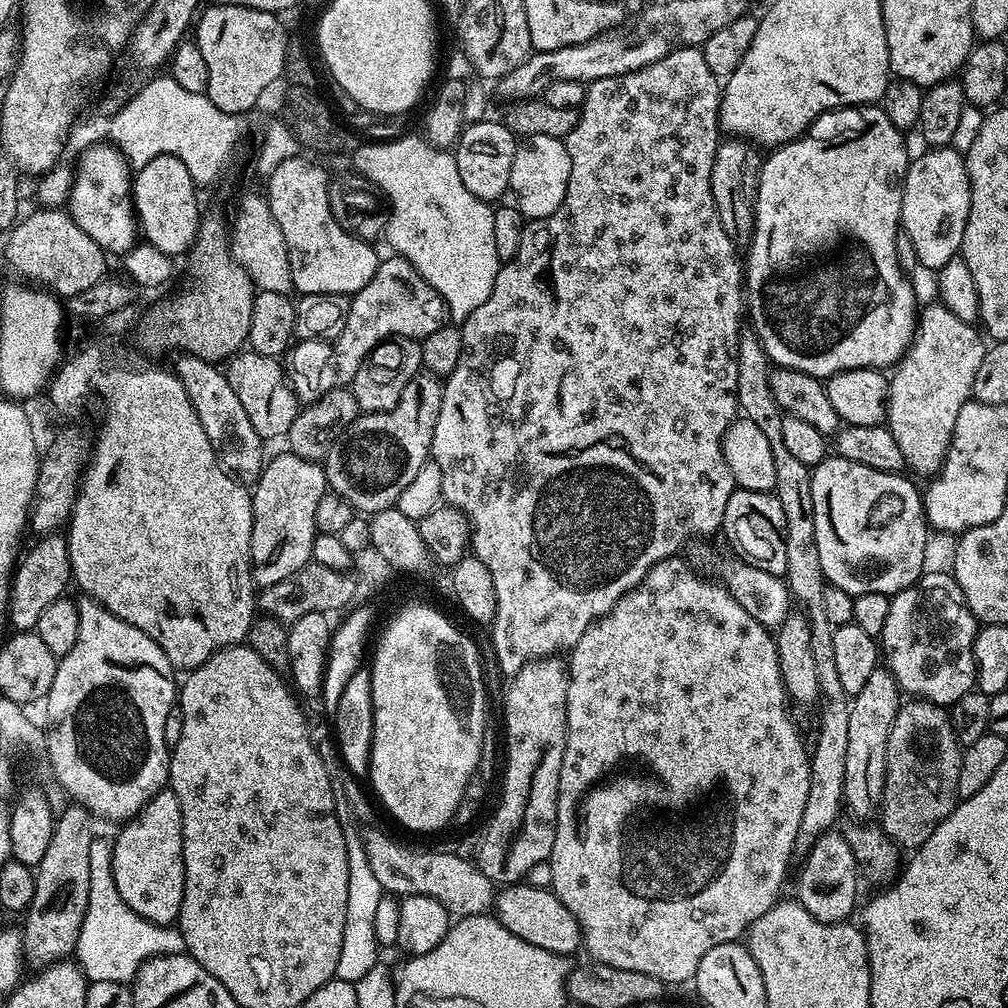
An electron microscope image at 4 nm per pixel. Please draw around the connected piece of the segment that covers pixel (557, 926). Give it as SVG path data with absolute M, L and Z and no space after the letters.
M527 882L501 887L494 896L494 916L503 928L531 944L551 948L561 954L569 954L581 947L580 928L576 919L547 887L536 887Z

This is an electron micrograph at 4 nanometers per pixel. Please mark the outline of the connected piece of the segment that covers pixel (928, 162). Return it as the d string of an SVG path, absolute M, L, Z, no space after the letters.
M951 146L929 147L913 159L904 175L900 224L917 251L919 267L939 270L957 259L966 218L970 214L970 182L964 156Z

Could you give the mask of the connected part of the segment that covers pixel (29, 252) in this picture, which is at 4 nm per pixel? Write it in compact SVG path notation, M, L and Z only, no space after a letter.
M44 206L41 209L41 212L30 213L24 221L21 219L7 233L8 245L4 248L4 256L9 264L16 271L34 279L31 281L42 280L46 283L43 285L49 286L62 298L77 296L82 290L88 290L94 282L105 279L107 272L104 271L108 268L107 262L104 261L106 253L98 246L98 242L94 242L94 238L90 238L90 234L86 234L86 230L82 230L82 226L78 226L78 222L74 222L74 218L67 211L56 206Z

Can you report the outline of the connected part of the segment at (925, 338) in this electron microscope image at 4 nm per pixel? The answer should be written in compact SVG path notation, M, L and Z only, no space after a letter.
M933 302L929 308L921 307L916 322L916 334L912 337L912 346L900 357L891 373L888 382L886 426L891 430L894 442L898 442L901 461L905 465L909 464L920 476L935 477L944 467L958 410L962 410L962 406L968 403L972 395L974 374L978 374L978 366L982 364L986 351L985 337L980 337L976 330L973 325L962 322L962 318L954 318L954 314L950 314L950 310L946 310L939 302Z

